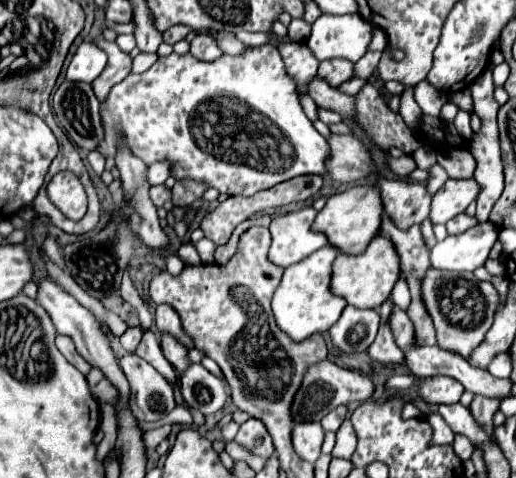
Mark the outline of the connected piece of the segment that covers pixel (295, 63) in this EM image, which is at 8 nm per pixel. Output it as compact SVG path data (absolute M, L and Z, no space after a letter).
M283 43L279 45L279 53L287 67L287 73L297 79L299 91L305 93L305 85L317 75L319 61L311 55L305 43Z

